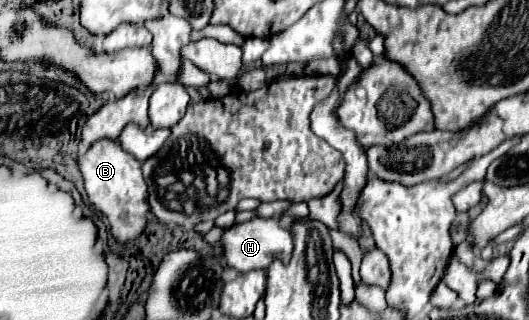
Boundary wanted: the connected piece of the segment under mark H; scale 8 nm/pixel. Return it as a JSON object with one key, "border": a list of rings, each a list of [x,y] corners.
{"border":[[[252,218],[242,224],[230,226],[224,236],[224,256],[230,268],[236,268],[238,272],[250,272],[250,270],[266,270],[270,262],[282,260],[284,264],[290,262],[292,250],[294,250],[294,236],[292,230],[280,224],[280,218]]]}

